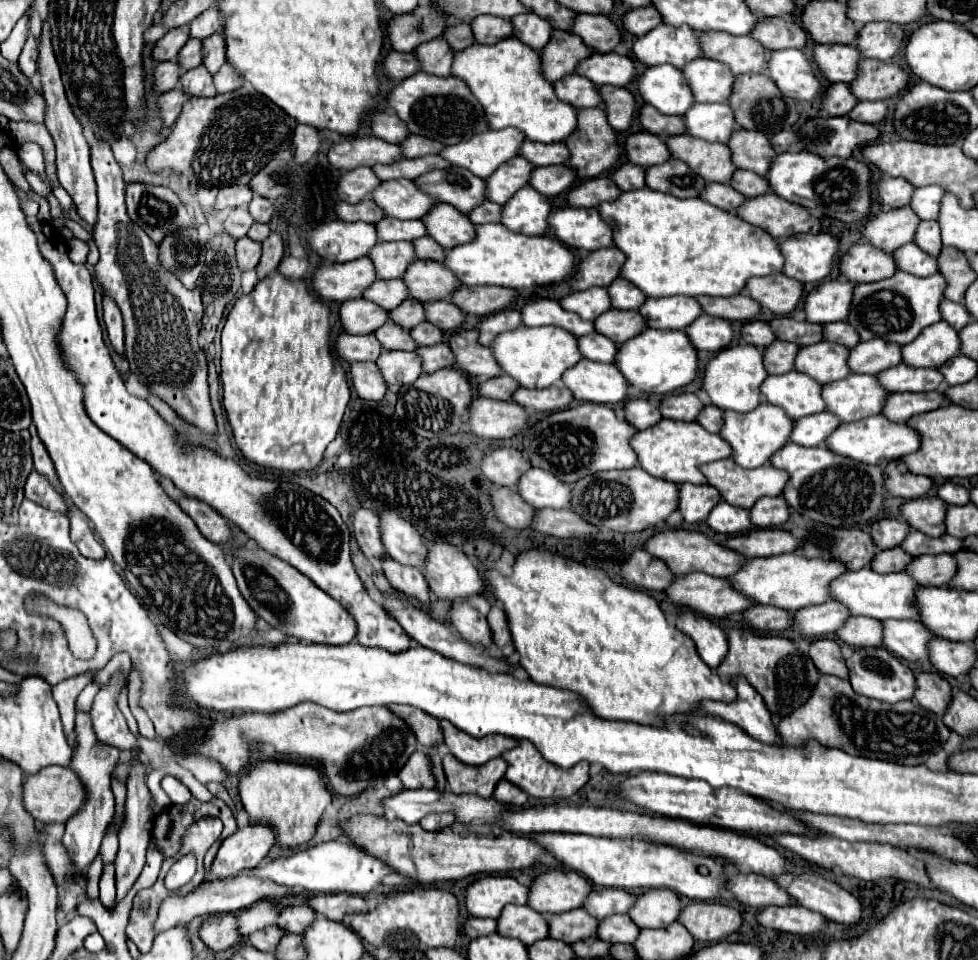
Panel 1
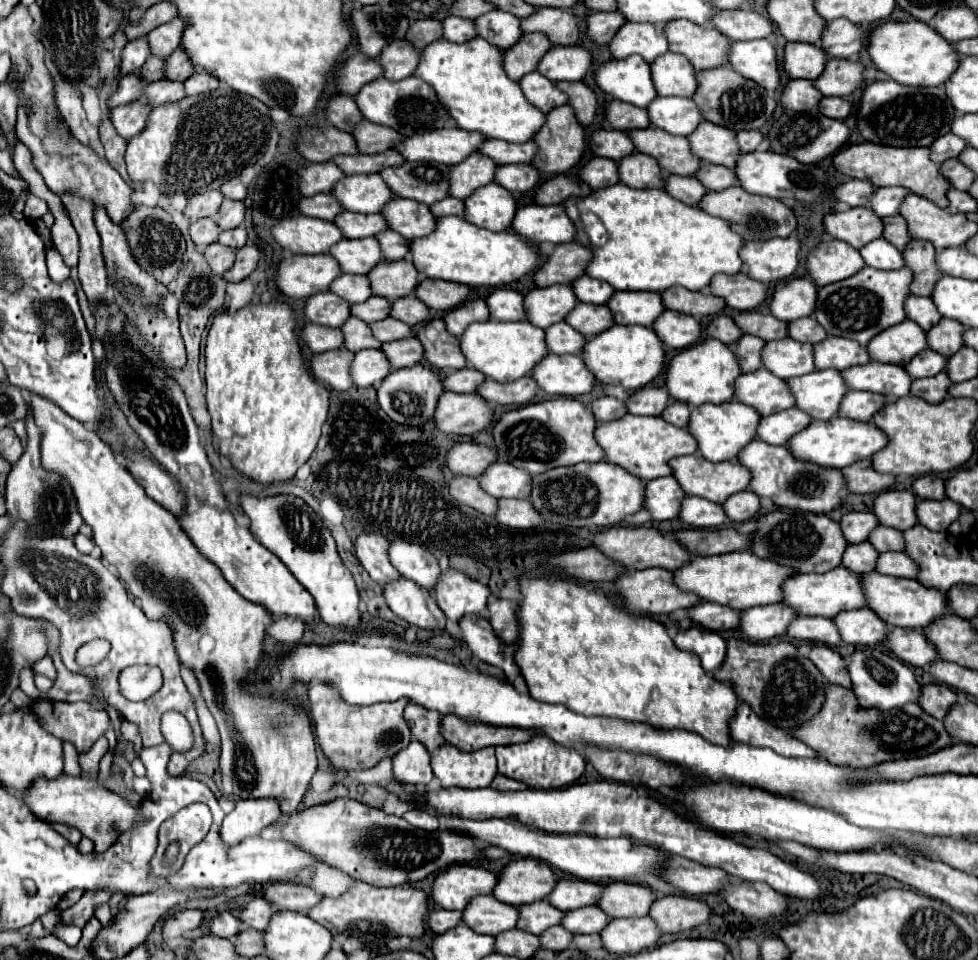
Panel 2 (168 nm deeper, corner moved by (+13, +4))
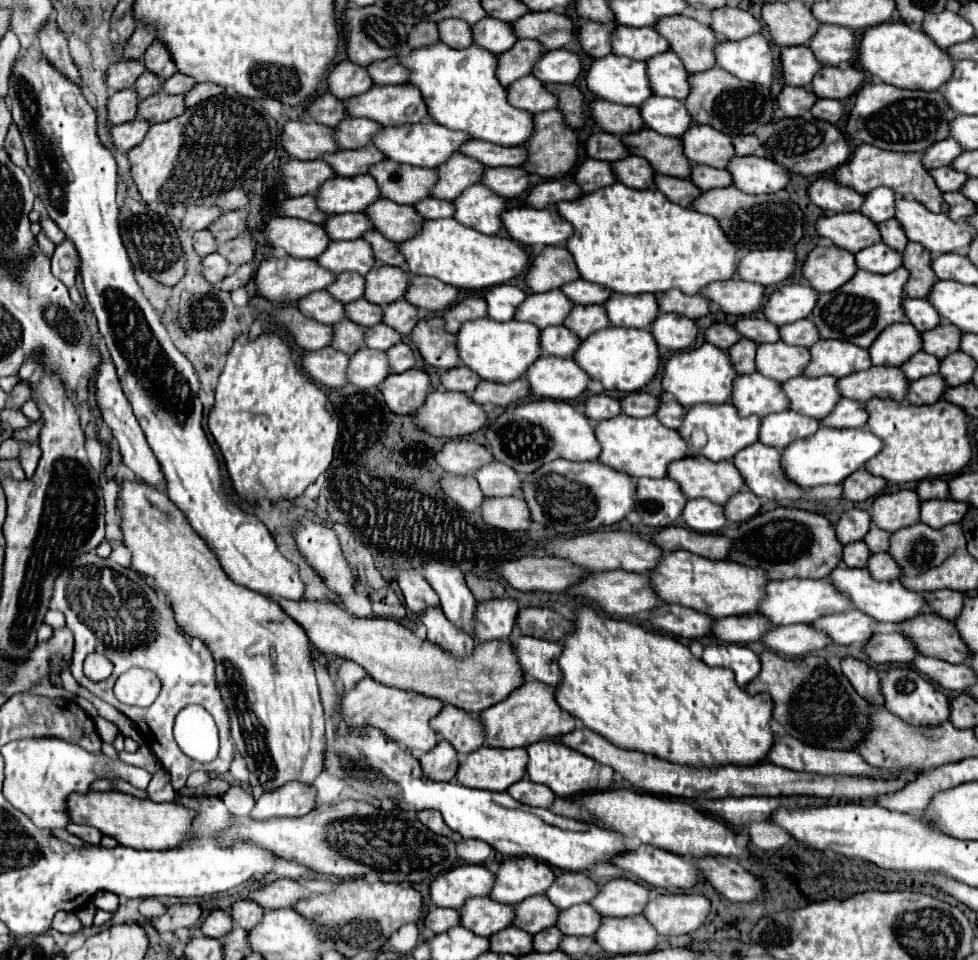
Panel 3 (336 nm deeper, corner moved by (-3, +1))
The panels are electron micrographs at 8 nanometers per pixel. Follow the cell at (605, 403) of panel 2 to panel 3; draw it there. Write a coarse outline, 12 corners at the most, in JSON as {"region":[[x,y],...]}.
{"region":[[608,395],[586,399],[590,421],[618,417],[620,401]]}

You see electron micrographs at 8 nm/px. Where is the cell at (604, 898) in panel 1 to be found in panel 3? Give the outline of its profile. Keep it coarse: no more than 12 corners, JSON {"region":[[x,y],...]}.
{"region":[[562,873],[548,899],[568,909],[590,903],[600,887],[584,873]]}

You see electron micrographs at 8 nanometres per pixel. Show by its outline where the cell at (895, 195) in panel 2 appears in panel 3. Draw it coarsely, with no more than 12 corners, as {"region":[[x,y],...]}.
{"region":[[878,187],[866,195],[860,213],[874,223],[894,217],[896,193]]}

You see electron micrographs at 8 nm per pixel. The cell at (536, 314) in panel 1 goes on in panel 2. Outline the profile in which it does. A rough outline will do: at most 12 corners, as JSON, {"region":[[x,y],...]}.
{"region":[[498,288],[486,298],[492,320],[524,320],[522,294]]}

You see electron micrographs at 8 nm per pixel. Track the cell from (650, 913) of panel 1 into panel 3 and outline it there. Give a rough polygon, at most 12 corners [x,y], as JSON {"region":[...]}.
{"region":[[608,881],[592,907],[604,917],[642,915],[650,889]]}

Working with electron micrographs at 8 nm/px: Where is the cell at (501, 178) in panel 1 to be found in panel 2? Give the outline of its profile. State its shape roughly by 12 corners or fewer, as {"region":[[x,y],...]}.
{"region":[[480,152],[450,166],[450,196],[464,200],[494,180],[496,164]]}

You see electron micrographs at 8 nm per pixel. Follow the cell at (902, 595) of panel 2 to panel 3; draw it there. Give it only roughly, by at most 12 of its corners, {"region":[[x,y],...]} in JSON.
{"region":[[836,569],[830,581],[876,621],[902,623],[928,603],[868,569]]}

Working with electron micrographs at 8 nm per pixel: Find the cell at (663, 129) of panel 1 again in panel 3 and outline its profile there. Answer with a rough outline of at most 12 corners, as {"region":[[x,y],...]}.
{"region":[[594,101],[596,125],[626,135],[644,127],[638,107]]}

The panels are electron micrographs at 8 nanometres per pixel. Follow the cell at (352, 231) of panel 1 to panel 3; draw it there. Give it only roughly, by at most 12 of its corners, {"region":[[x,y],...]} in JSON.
{"region":[[274,217],[264,235],[302,259],[320,257],[330,243],[324,225]]}

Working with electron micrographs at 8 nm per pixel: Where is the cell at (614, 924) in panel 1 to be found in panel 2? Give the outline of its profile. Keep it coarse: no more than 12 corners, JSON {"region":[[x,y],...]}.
{"region":[[598,906],[564,914],[572,934],[598,934],[610,918]]}

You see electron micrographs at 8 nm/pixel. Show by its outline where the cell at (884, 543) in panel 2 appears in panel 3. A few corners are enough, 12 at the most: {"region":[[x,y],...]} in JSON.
{"region":[[874,525],[864,537],[874,553],[890,549],[892,533]]}

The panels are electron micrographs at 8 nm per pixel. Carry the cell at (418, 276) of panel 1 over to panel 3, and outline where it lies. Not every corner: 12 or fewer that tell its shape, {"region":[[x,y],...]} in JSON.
{"region":[[376,265],[366,275],[364,299],[388,305],[402,299],[412,273]]}

